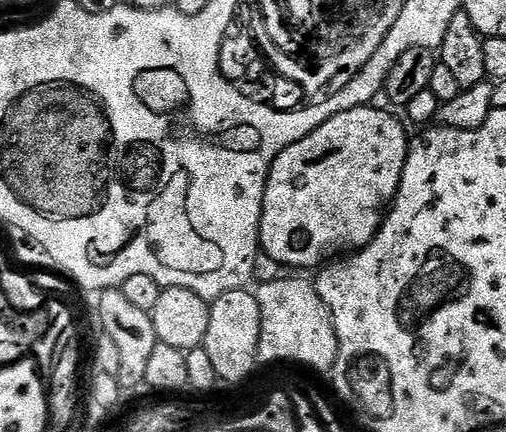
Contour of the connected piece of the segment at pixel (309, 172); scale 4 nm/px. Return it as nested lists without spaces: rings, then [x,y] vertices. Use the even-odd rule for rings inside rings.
[[[376,105],[355,107],[354,109],[346,110],[345,113],[336,114],[330,121],[326,121],[318,129],[314,129],[314,133],[302,137],[302,141],[290,145],[280,154],[274,161],[272,168],[268,170],[266,193],[262,201],[262,221],[260,222],[261,252],[270,257],[274,257],[274,261],[278,261],[282,265],[299,269],[299,267],[316,266],[316,268],[319,268],[321,265],[335,260],[337,256],[344,257],[349,253],[355,253],[360,248],[365,247],[379,233],[380,225],[384,221],[386,209],[391,208],[392,201],[395,199],[400,188],[402,173],[404,172],[408,148],[410,146],[410,135],[404,132],[405,124],[402,121],[401,123],[392,114],[376,108]]]

